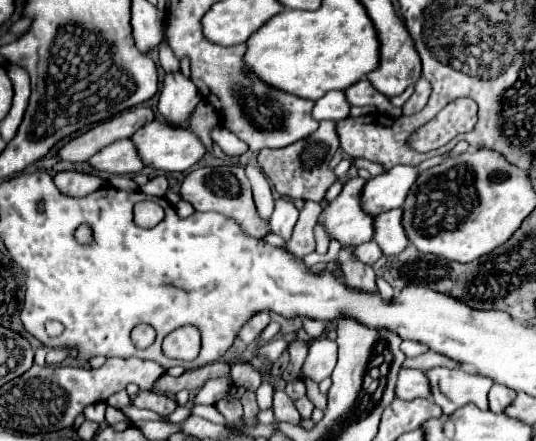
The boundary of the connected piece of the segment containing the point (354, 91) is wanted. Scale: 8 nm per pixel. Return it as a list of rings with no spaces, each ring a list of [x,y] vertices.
[[[361,79],[359,83],[353,83],[353,87],[345,89],[345,97],[349,105],[353,107],[377,107],[381,113],[387,113],[391,117],[399,117],[401,109],[393,107],[385,95],[375,91],[367,79]]]

